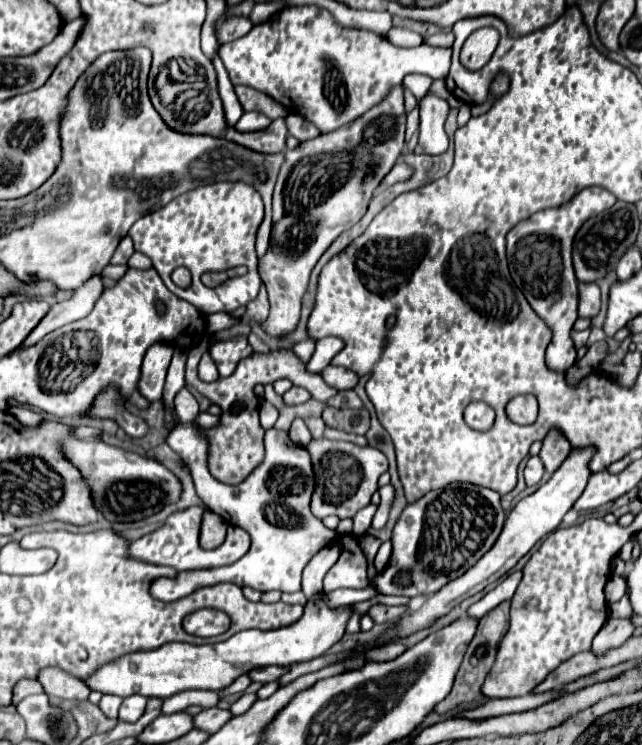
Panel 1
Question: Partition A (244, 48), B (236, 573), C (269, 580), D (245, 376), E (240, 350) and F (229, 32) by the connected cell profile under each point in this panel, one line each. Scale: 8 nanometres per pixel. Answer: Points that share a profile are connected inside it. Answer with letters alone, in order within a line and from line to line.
A
B C
D
E
F

